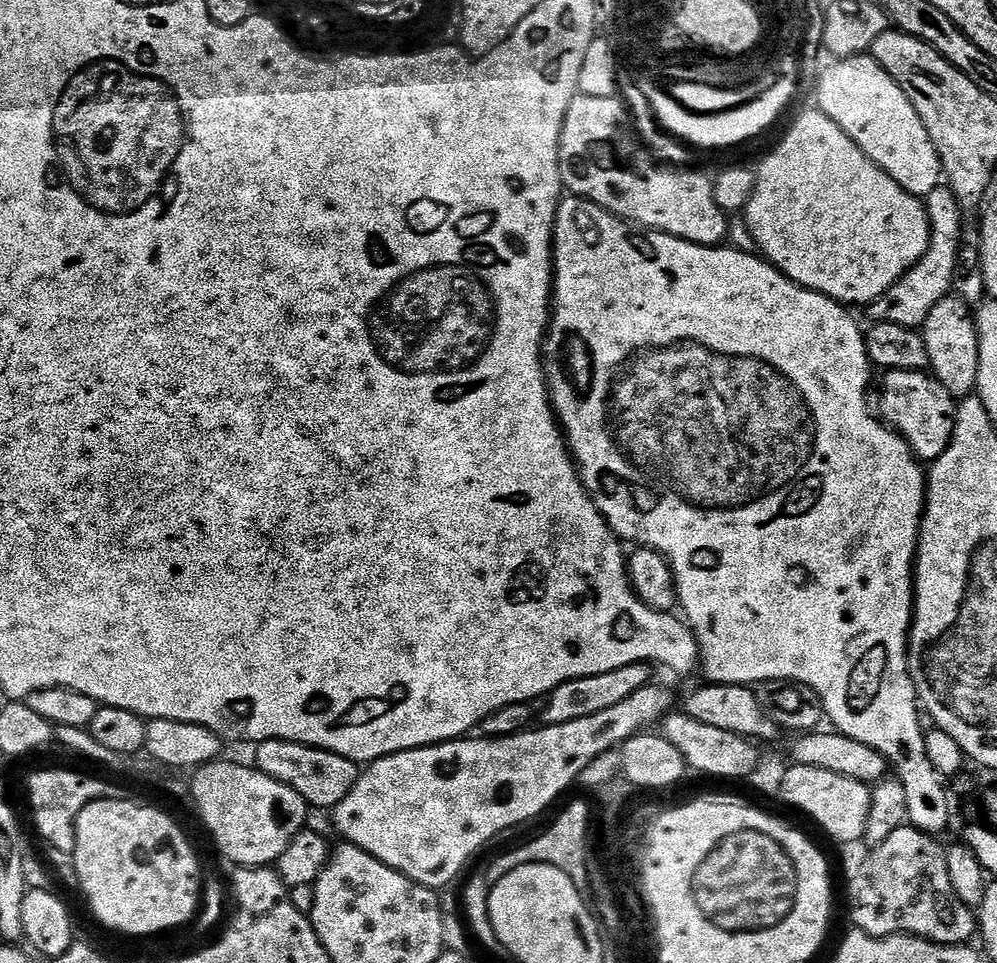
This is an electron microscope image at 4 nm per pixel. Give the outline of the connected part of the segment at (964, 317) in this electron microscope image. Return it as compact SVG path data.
M949 294L930 310L922 329L926 342L926 354L931 375L954 398L973 395L978 382L978 362L980 361L980 335L976 333L974 312L959 296Z

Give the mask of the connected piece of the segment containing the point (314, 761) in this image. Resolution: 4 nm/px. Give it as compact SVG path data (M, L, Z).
M262 740L255 745L255 767L261 772L290 786L313 809L335 809L354 790L356 779L360 777L361 769L352 760L342 758L333 752L321 748L309 748L306 744L290 742L289 740Z

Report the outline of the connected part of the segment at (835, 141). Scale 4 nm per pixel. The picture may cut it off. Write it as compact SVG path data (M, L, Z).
M802 113L760 169L755 169L756 185L748 200L746 223L759 255L789 280L842 305L867 306L926 254L932 237L928 210L921 197L902 190L834 121L825 115L820 120L810 121L809 114Z

